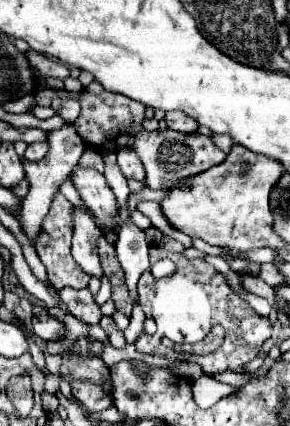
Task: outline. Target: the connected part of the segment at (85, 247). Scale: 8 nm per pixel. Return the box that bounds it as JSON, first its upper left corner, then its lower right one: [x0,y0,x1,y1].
[71,209,103,279]

